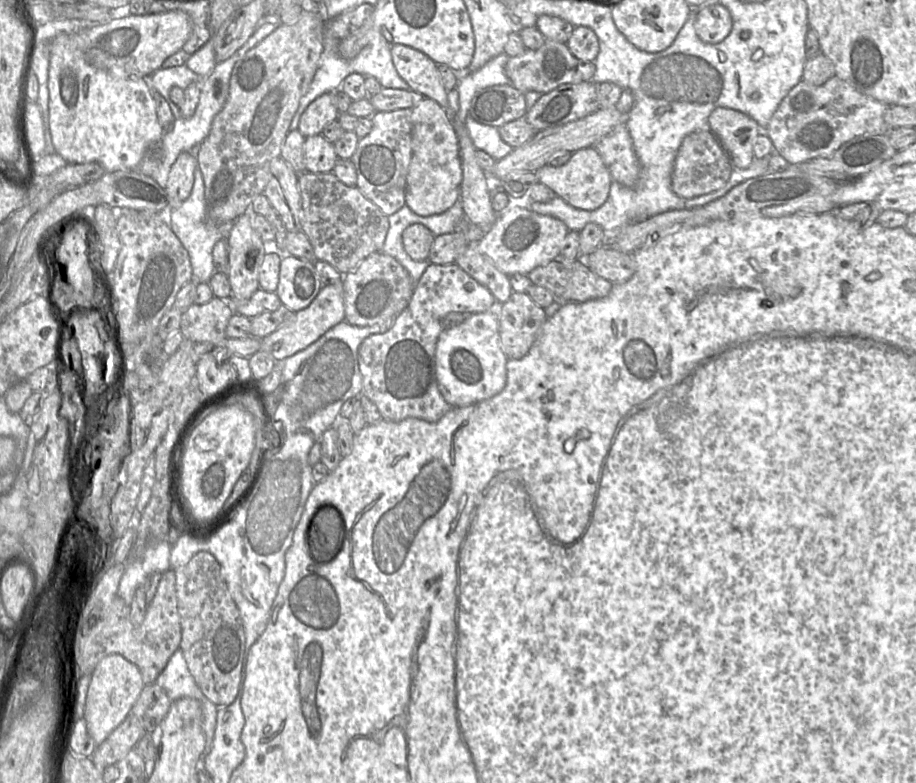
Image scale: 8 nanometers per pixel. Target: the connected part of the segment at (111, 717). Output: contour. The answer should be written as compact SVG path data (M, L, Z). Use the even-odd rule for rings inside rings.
M109 654L98 662L91 674L83 715L88 734L96 745L125 720L144 686L138 667L120 654Z

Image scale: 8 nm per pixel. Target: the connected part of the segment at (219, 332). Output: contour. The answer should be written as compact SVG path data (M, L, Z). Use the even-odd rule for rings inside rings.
M213 297L207 303L192 304L181 316L180 332L193 342L220 341L234 314L231 299Z

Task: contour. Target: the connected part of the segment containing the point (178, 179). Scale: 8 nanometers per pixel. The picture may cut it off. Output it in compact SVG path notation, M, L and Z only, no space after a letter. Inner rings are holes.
M188 151L182 152L173 163L164 188L168 207L178 208L191 194L195 181L197 158Z

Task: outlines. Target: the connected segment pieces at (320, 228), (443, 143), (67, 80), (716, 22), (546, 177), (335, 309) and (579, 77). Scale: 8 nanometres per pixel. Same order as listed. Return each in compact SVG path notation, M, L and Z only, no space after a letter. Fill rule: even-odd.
M308 171L298 174L298 184L299 184L299 191L301 196L301 231L303 231L303 233L309 239L309 242L313 247L314 254L317 260L322 260L329 263L330 265L335 267L342 275L345 275L348 272L354 270L360 264L360 262L364 260L367 256L369 256L374 252L381 251L389 229L388 216L385 215L376 204L374 204L372 201L366 198L362 194L362 192L358 189L357 186L345 185L335 176L333 172L312 173ZM346 208L351 209L354 213L352 221L344 220L344 211Z
M423 98L412 108L412 158L406 178L405 203L420 216L443 213L460 198L461 182L458 136L442 106L431 98Z
M58 34L51 43L49 73L49 131L56 153L68 164L97 162L106 172L131 171L147 147L160 141L164 130L159 123L150 77L122 79L90 65L76 46L76 35Z
M709 1L695 10L695 31L706 44L722 42L732 30L732 17L726 7Z
M591 146L575 151L570 160L558 167L547 164L535 171L539 181L551 188L557 196L570 205L594 210L605 203L609 195L612 177L597 150Z
M343 278L336 283L322 286L311 304L297 312L261 340L260 350L271 354L276 360L284 360L307 348L330 328L345 320Z
M545 39L544 44L536 49L527 49L518 56L510 57L505 65L505 73L519 91L536 91L541 94L552 91L562 84L591 81L596 71L595 63L584 62L576 58L566 43Z

